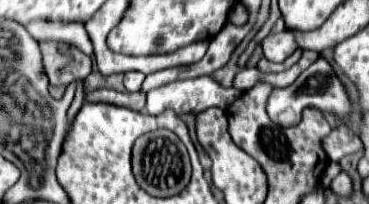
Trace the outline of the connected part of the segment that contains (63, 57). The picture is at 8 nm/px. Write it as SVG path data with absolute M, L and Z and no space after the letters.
M39 43L39 45L41 45L41 53L43 53L43 67L45 67L49 83L53 87L69 85L71 81L85 79L91 73L91 59L87 55L83 55L79 49L75 49L71 45L63 45L63 43Z

